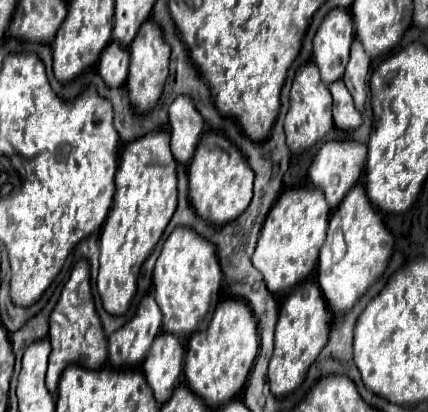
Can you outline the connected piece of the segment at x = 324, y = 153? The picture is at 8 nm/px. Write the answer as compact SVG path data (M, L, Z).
M328 140L316 152L316 156L308 168L308 178L314 186L324 190L324 196L326 196L330 208L336 210L336 206L344 198L344 194L358 182L364 162L366 162L366 144L356 142L356 140Z

